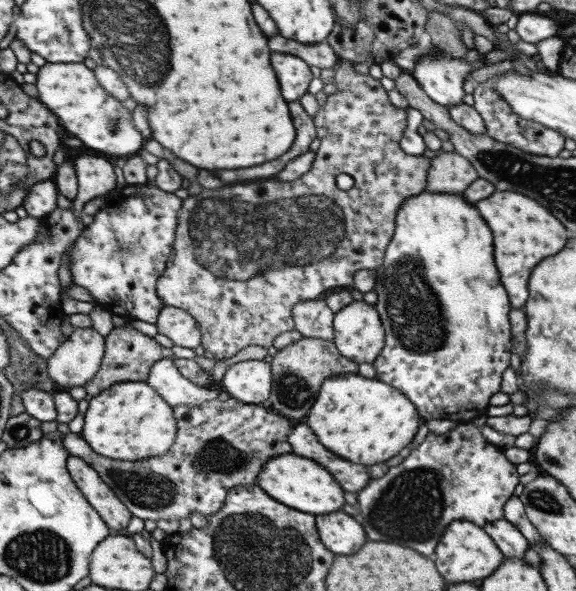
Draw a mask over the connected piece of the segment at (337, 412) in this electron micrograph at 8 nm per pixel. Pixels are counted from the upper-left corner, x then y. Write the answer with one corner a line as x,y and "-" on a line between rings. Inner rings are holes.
362,375
331,377
322,383
320,397
306,417
306,425
310,425
324,447
352,463
374,465
388,461
412,443
420,417
408,397
382,381
364,379

